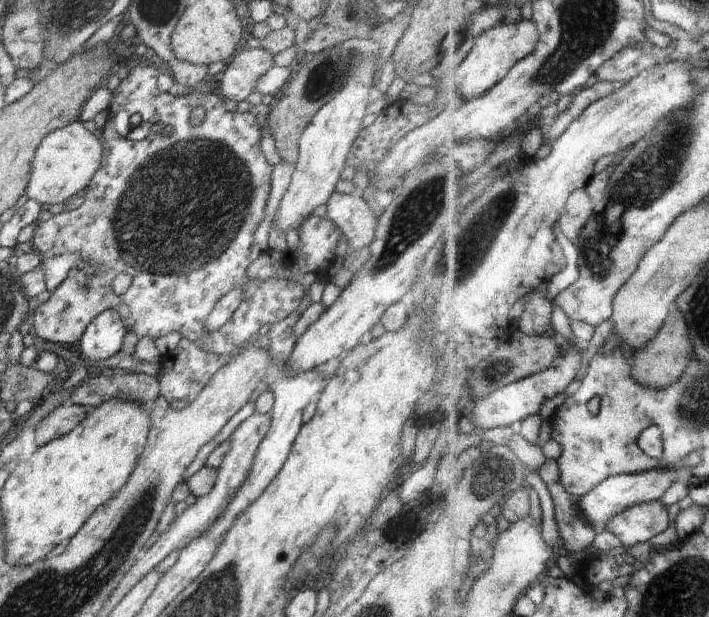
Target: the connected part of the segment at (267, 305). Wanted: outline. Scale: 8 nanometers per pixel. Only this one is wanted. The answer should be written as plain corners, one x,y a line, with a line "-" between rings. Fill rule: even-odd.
136,66
132,72
129,72
126,78
121,79
121,83
118,87
111,92
112,102
122,101
129,94
136,94
140,90
140,94
146,94
148,98
154,98
154,104
156,108
152,109
148,113
149,119
147,121
155,125
155,128
151,130
149,135
142,139
141,141
132,141
126,139
126,137
120,136
114,128
114,118
110,116
103,127
104,132
102,132
102,138
100,138
101,146
103,147
103,161
100,164
100,168
96,171
96,174
92,177
92,180
88,183
85,188
86,194
84,194
84,202
76,207
74,210
66,210
63,213
53,215
46,221
39,222
37,227
33,231
33,237
30,239
28,248
33,249
42,258
54,258
55,256
60,256
63,252
74,253
81,249
88,254
86,258
86,264
90,266
96,266
100,268
98,276
86,276
79,267
72,268
68,272
66,280
54,292
51,292
50,298
44,304
38,305
34,313
34,324
32,327
32,333
34,335
48,340
48,342
54,342
54,344
73,344
76,346
78,344
80,337
83,336
85,328
88,323
96,318
97,314
102,314
105,310
116,310
116,314
122,318
122,322
126,324
126,330
128,332
134,332
139,337
150,337
155,340
160,337
166,336
172,332
178,332
185,339
190,340
190,342
195,342
196,346
199,346
204,350
204,352
214,353
217,355
232,354
232,351
236,352
236,348
240,346
246,346
246,342
250,338
256,336
256,334
264,328
270,325
276,324
277,322
282,322
288,316
296,314
298,305
304,296
304,290
300,284
295,282
278,279
278,278
266,278
266,280
258,280
249,278
247,274
247,268
251,263
249,258
250,246
254,242
254,232
264,220
266,216
268,197
271,189
270,176
272,174
273,166
268,164
268,160
262,150
260,150
260,138
262,138
262,128
256,118
248,111
247,113
238,113
238,111
230,112
228,111
226,104
223,102
224,98
217,92
202,93
197,92
196,89
192,89
188,94
183,96
174,96
171,93
165,93
160,90
156,84
157,76
159,75
158,70
154,66
-
198,105
202,105
205,108
205,117
200,124
192,125
190,124
191,113
194,108
-
188,198
190,198
190,226
188,226
-
184,228
184,230
180,230
-
118,274
130,274
132,278
132,283
126,292
122,295
116,295
112,290
112,280
118,276
-
242,288
244,294
242,294
242,300
239,301
238,310
234,311
234,314
228,319
228,322
210,332
206,328
204,320
208,318
208,314
212,312
216,303
225,294
228,294
232,289

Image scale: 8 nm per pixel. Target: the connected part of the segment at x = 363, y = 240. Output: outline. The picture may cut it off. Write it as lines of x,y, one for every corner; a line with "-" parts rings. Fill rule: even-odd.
335,191
328,198
326,206
325,218
331,220
346,236
351,251
367,247
373,241
378,226
378,219
373,212
375,205
366,203
357,192
346,194

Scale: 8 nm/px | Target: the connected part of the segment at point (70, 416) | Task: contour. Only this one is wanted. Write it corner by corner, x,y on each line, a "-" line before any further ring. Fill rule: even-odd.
69,402
56,407
39,422
37,429
34,430
36,445
44,446
55,438
68,434
86,418
89,410
88,406

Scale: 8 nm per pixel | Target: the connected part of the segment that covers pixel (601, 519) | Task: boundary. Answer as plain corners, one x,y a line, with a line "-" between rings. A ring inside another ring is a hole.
673,468
663,470
652,470
652,472
642,472
638,474
619,474
608,478
606,482
602,482
598,488
584,494
579,498
580,506
582,506
582,514
586,516
586,520
590,524
594,524
599,531
608,529
615,516
628,510
630,506
636,504
644,504
644,502
656,502
672,488
674,481
678,479
680,473

